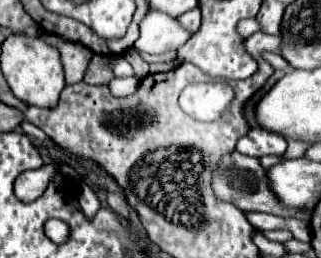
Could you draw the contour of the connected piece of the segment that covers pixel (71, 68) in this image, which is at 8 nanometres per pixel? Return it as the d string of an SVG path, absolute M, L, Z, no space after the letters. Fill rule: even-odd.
M45 33L43 39L57 47L59 53L61 53L61 61L63 61L63 69L65 69L65 83L67 85L73 85L73 83L79 83L83 81L83 75L85 75L85 69L93 57L91 51L83 49L83 45L77 45L77 43L67 43L65 39L57 37L57 35L49 35Z

